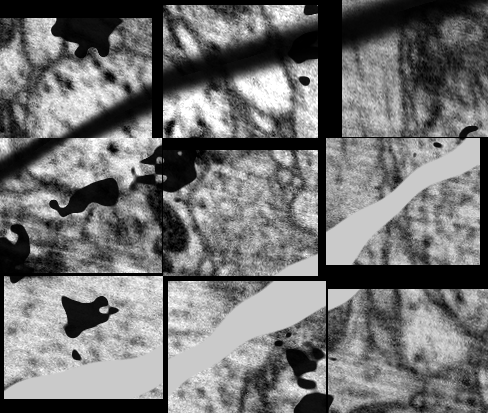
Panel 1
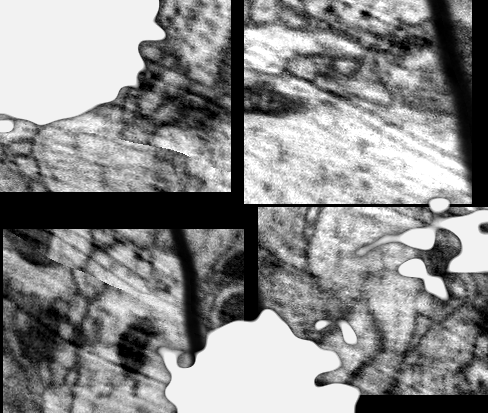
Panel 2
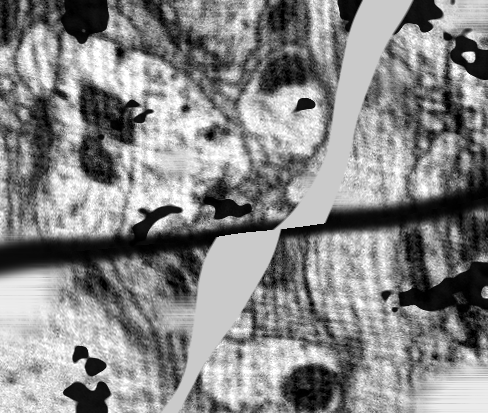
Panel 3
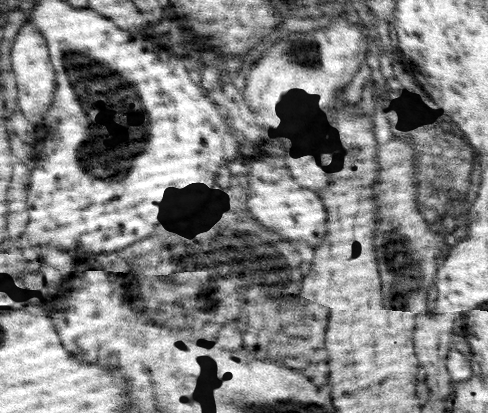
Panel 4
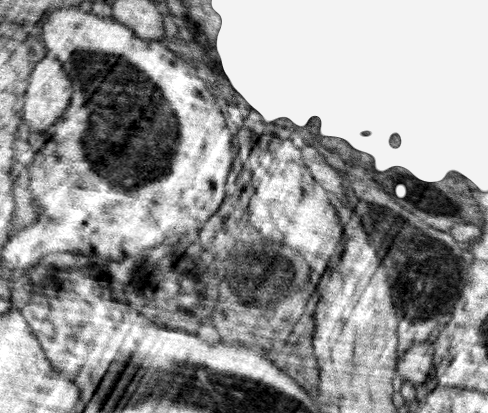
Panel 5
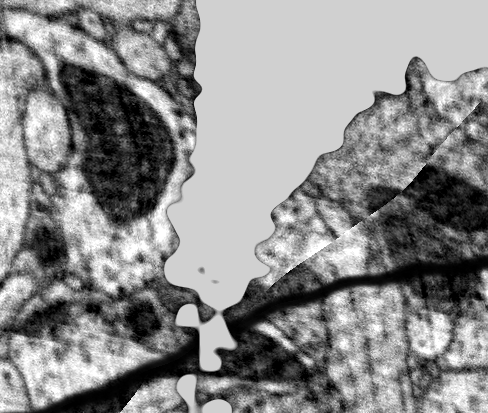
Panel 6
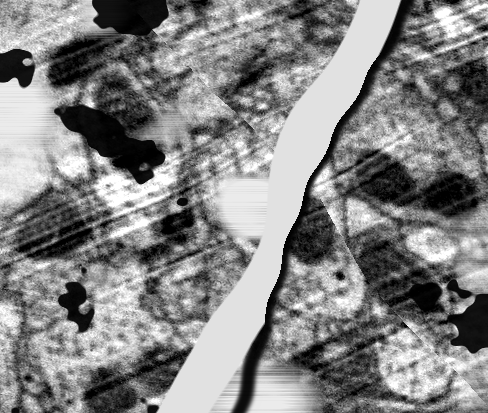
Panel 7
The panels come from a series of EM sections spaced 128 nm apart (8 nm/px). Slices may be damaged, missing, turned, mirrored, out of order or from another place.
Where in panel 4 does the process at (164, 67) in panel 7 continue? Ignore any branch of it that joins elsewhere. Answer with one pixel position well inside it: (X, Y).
(106, 1)

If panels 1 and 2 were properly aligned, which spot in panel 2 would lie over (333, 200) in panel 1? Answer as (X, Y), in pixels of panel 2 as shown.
(365, 231)

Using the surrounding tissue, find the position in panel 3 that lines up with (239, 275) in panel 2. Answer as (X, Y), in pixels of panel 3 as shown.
(268, 38)

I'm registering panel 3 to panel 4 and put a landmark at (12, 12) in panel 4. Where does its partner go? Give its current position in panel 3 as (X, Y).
(16, 31)

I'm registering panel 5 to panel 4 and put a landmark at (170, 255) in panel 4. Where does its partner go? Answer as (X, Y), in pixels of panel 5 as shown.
(184, 265)

